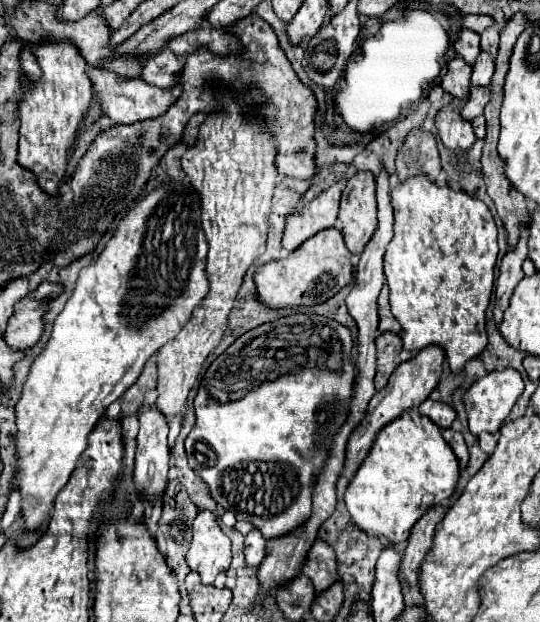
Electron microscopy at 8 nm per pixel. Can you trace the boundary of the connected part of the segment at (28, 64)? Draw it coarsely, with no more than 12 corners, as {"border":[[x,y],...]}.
{"border":[[29,47],[21,51],[21,69],[31,79],[41,75]]}

